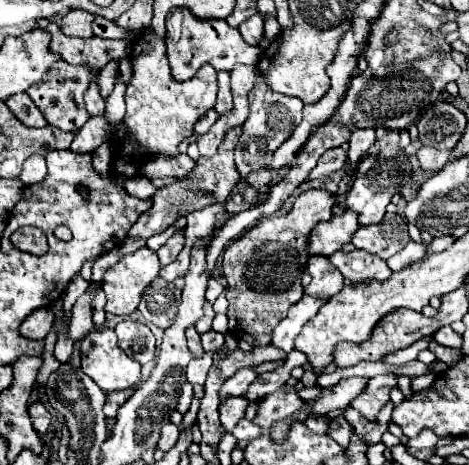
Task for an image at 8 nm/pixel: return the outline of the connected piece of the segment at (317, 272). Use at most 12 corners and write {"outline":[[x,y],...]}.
{"outline":[[311,255],[309,295],[329,299],[345,285],[341,273],[325,259]]}

